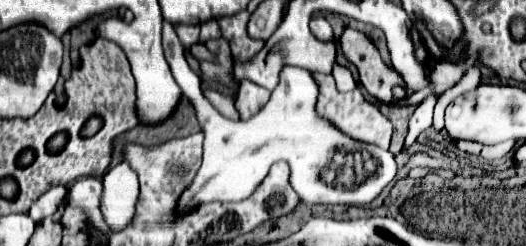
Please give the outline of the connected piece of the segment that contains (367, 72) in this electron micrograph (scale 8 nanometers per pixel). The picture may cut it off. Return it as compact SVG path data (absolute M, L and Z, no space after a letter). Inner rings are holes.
M345 27L345 31L343 31L340 37L340 45L343 53L345 53L345 57L347 57L351 63L355 63L355 65L357 65L357 69L359 69L359 79L361 79L363 87L365 87L365 89L375 97L375 99L379 99L379 101L383 101L383 103L391 103L391 101L395 101L397 97L393 95L393 91L391 91L391 89L393 89L395 85L401 85L401 87L403 87L403 79L399 77L399 73L397 73L393 67L387 67L387 65L381 61L381 55L379 55L377 47L375 47L375 45L373 45L365 35L363 35L363 33L361 33L361 39L359 39L356 37L351 38L351 32L354 32L355 34L355 31L351 31L350 27Z

